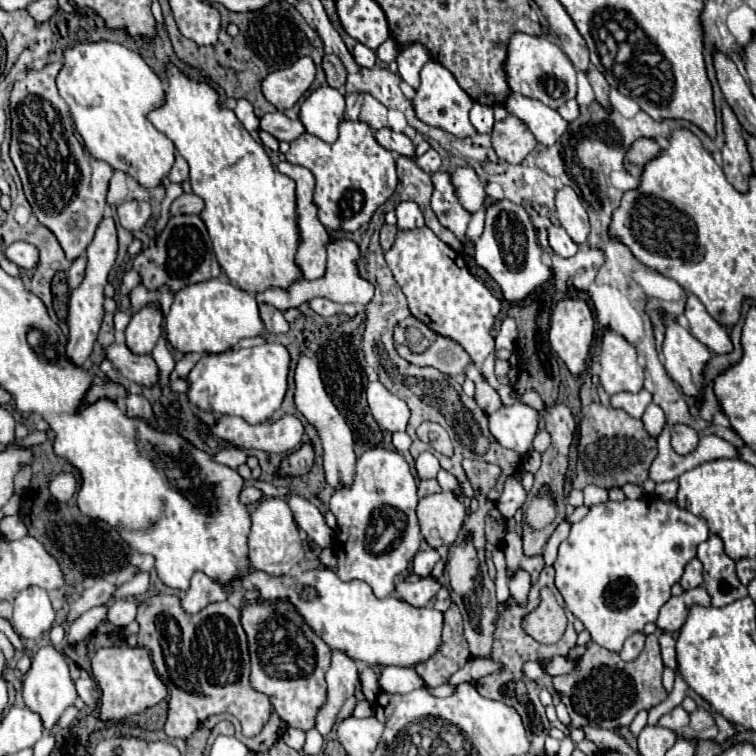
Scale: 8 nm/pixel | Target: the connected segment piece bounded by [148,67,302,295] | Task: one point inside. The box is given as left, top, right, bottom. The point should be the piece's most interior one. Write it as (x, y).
(249, 208)

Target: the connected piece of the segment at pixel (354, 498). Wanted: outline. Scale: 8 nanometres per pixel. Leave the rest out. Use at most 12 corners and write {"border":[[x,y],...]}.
{"border":[[394,449],[330,499],[342,581],[394,591],[420,549],[416,481]]}

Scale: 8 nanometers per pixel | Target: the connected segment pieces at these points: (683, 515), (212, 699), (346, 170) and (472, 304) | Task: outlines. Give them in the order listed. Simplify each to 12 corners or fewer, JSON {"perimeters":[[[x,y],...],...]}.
{"perimeters":[[[674,501],[592,505],[556,587],[618,653],[656,623],[706,521]],[[230,601],[138,603],[138,645],[168,687],[168,737],[270,719]],[[364,121],[334,143],[300,135],[286,161],[312,171],[318,219],[358,231],[398,185],[396,155]],[[428,227],[386,251],[412,315],[476,365],[501,302]]]}

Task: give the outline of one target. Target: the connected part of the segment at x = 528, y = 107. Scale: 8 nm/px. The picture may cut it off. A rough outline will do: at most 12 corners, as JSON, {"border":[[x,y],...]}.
{"border":[[510,93],[508,113],[522,119],[536,141],[554,145],[568,123],[536,99]]}

